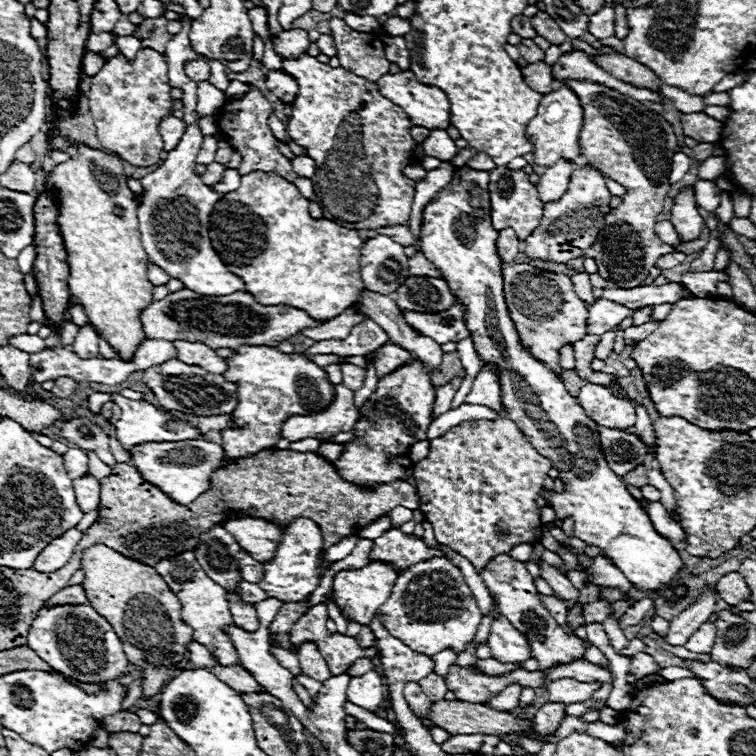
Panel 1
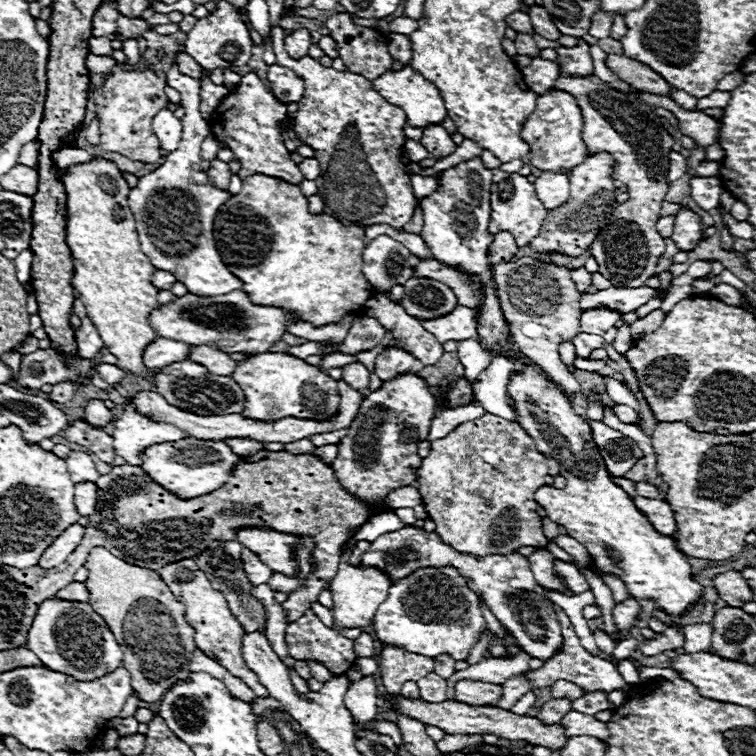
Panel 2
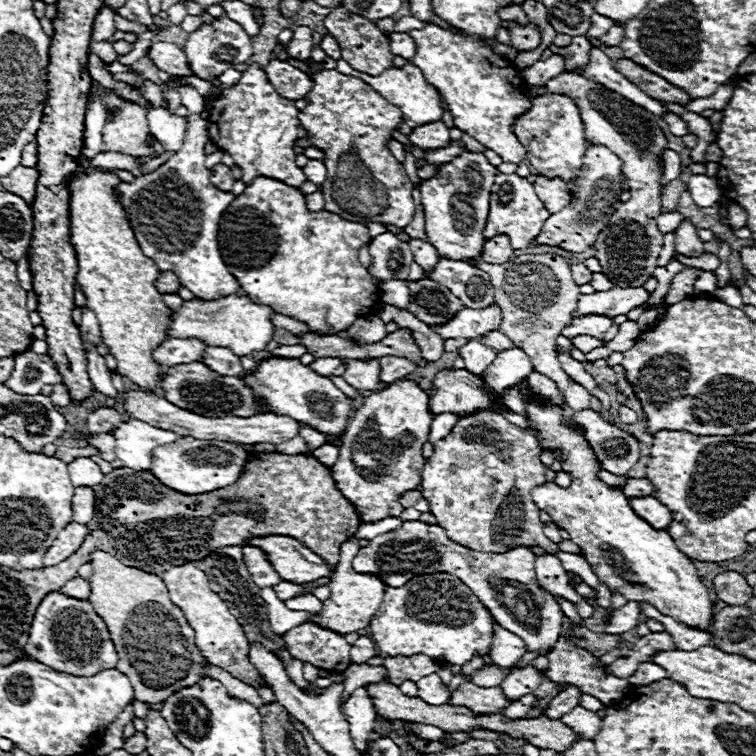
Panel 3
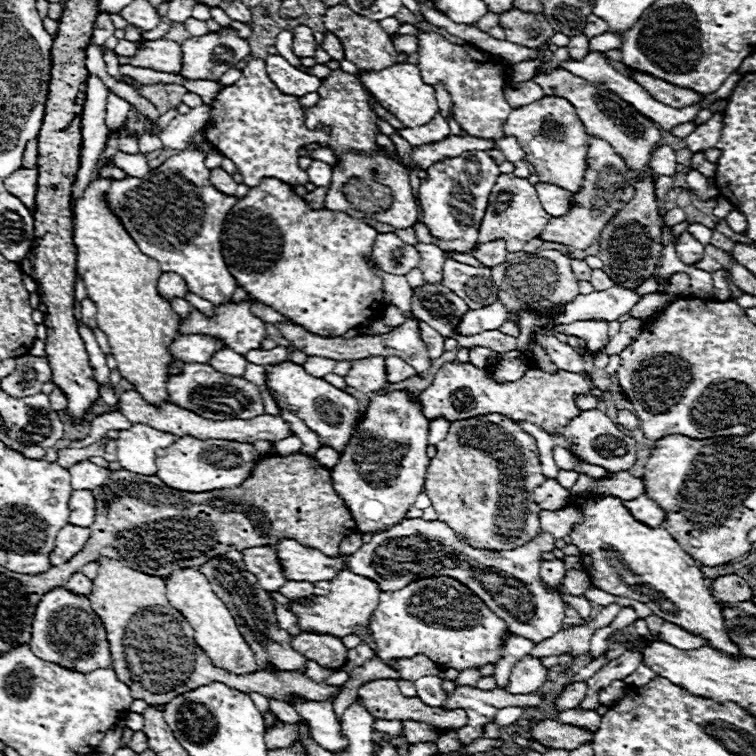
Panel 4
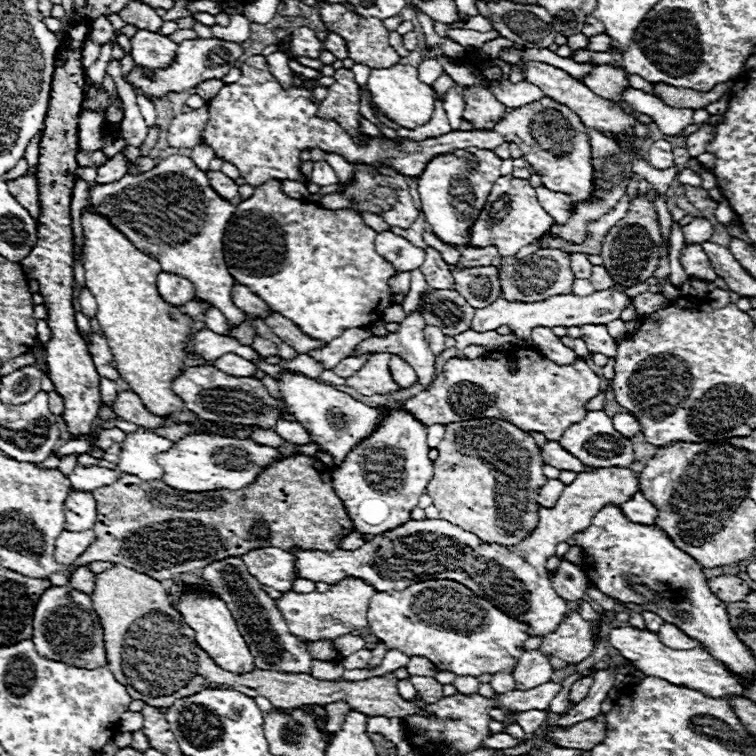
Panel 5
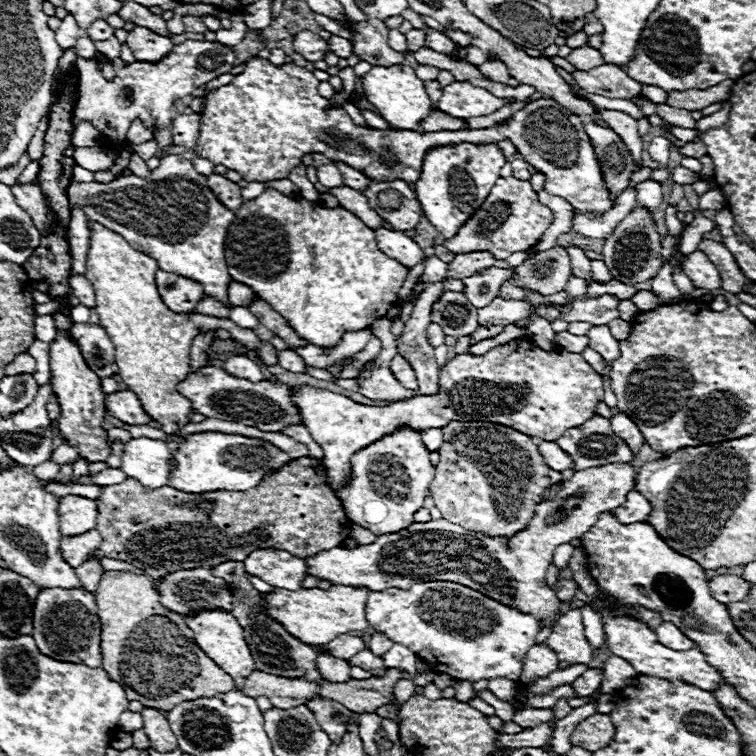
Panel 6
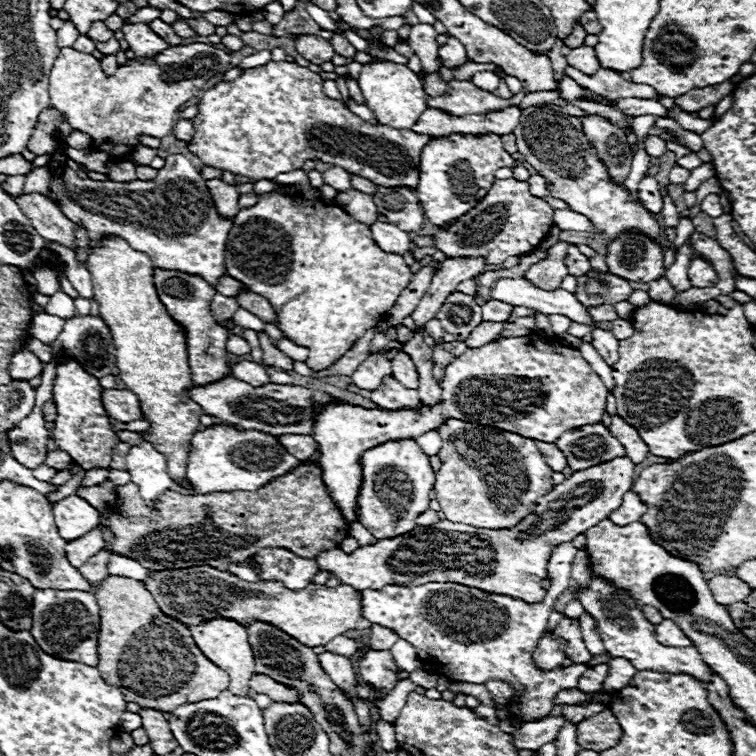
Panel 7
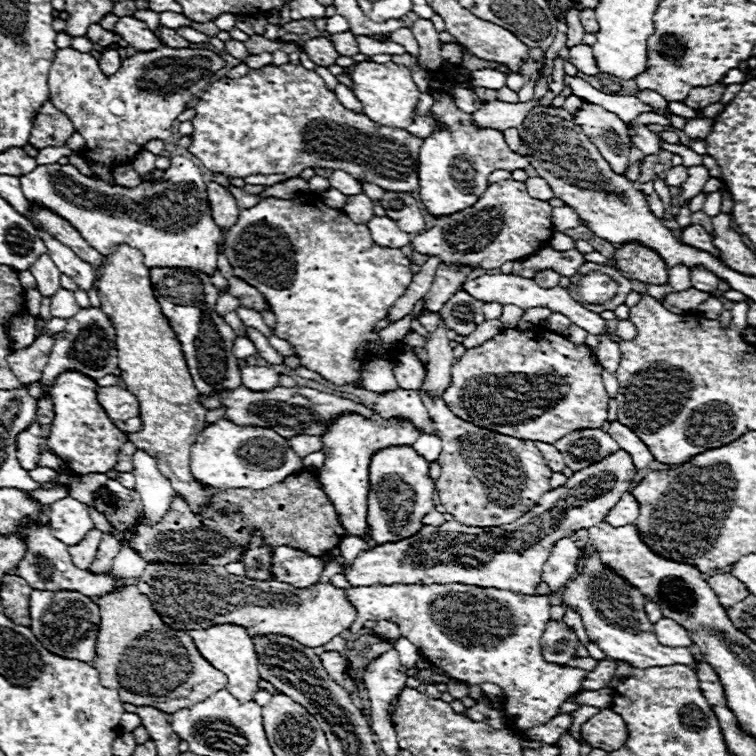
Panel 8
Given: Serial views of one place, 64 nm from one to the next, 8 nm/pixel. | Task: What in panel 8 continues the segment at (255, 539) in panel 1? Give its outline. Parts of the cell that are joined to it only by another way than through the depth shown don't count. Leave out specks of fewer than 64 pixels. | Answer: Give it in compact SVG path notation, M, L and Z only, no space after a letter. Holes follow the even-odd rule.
M618 450L616 454L610 454L608 458L604 458L604 462L596 462L596 466L588 466L584 470L574 472L564 486L544 494L540 498L538 506L534 506L528 514L524 514L522 518L518 518L516 522L512 522L508 526L472 528L472 526L464 526L464 524L458 524L458 522L450 520L450 522L444 522L438 528L422 526L410 538L404 538L404 540L398 540L398 542L386 542L386 544L378 544L378 546L374 546L370 550L362 550L350 566L346 566L344 556L324 554L322 558L324 558L324 562L338 560L344 566L342 568L344 578L354 588L356 586L384 586L384 584L432 584L432 582L448 584L448 582L464 582L468 586L512 590L516 594L534 596L536 586L542 580L540 578L542 576L542 566L544 566L546 558L550 556L552 546L560 538L568 538L568 536L572 536L574 532L578 532L582 528L592 528L598 522L602 522L606 518L606 514L620 502L622 494L630 488L630 484L634 480L634 474L636 474L636 468L632 464L630 454L624 452L624 450ZM510 540L524 540L524 552L512 550L510 544L508 544Z

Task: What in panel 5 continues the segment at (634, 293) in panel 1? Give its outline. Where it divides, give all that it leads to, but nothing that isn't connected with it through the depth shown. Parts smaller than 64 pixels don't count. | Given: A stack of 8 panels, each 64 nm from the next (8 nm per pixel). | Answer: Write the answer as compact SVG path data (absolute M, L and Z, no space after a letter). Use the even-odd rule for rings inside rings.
M600 290L590 296L552 296L544 302L532 302L532 304L518 304L518 302L506 302L504 298L498 298L486 308L476 308L474 318L470 322L470 330L474 332L486 332L496 330L498 326L512 326L514 336L518 338L518 346L532 346L532 330L536 326L580 326L584 322L596 322L596 324L608 324L612 320L618 320L622 310L632 304L632 298L628 298L622 290Z

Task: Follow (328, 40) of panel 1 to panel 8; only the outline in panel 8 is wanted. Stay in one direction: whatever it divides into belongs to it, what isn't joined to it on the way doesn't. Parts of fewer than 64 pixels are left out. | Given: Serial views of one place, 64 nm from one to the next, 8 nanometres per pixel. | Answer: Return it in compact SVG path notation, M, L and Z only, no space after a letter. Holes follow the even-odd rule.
M352 32L334 34L334 36L330 36L330 42L336 46L336 52L340 56L354 56L354 54L358 54L358 44L356 44Z

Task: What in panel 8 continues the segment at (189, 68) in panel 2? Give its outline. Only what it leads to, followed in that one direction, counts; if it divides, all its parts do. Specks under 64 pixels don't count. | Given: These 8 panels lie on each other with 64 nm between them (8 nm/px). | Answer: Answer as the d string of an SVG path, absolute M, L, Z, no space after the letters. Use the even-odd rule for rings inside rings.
M124 16L116 22L114 34L120 34L130 46L134 46L138 52L156 50L162 46L162 42L154 36L154 32L140 20L134 20L132 16Z

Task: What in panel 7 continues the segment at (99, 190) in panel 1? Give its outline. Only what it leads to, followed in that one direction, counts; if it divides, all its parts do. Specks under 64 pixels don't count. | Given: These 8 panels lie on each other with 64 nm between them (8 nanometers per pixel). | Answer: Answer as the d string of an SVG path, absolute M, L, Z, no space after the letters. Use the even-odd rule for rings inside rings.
M106 236L100 240L100 246L92 248L92 254L88 258L88 270L92 274L94 282L94 298L100 306L100 318L106 322L110 328L114 346L116 346L116 366L120 370L120 380L126 384L128 390L132 390L140 400L140 406L144 419L148 420L152 426L145 435L127 431L116 431L122 442L156 442L164 454L168 454L168 474L176 484L188 484L184 474L186 474L186 446L192 438L192 434L200 426L200 416L204 414L192 398L184 394L188 386L192 386L190 378L190 366L188 366L188 350L186 350L186 338L184 338L184 328L168 314L164 304L160 302L154 286L154 266L152 260L146 254L140 254L138 250L132 250L124 238L118 236Z

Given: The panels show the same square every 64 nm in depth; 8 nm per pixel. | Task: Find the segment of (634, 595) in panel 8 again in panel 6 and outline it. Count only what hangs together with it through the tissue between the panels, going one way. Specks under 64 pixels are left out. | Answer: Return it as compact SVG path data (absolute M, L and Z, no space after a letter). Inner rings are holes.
M590 604L596 612L602 614L602 622L604 622L604 636L606 636L606 646L620 658L628 660L634 670L638 674L650 674L650 676L658 676L664 680L682 680L688 682L692 686L698 686L706 692L712 692L720 686L720 682L724 682L722 674L710 666L706 662L704 652L700 652L698 648L690 648L690 650L672 650L662 646L656 640L654 630L648 630L648 626L644 626L644 622L638 622L634 618L630 618L624 612L610 612L606 608L600 608L598 604Z

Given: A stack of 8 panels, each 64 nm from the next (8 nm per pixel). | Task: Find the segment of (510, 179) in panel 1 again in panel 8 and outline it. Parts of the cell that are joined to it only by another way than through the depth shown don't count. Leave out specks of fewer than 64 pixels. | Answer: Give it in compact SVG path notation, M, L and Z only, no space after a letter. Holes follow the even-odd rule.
M502 180L490 184L476 206L448 218L438 218L434 228L416 234L412 238L412 246L418 252L440 256L442 262L470 264L492 270L500 268L508 260L520 260L538 252L552 238L552 232L552 206L544 200L532 198L526 192L524 182Z

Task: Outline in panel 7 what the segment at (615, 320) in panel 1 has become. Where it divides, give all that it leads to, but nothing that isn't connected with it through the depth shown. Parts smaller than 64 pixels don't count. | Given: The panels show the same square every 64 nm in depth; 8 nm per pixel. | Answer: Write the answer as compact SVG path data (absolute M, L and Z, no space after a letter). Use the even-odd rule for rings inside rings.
M594 328L592 330L592 342L590 342L598 354L606 360L606 364L614 364L618 362L618 340L614 338L614 334L610 330L602 330L602 328Z

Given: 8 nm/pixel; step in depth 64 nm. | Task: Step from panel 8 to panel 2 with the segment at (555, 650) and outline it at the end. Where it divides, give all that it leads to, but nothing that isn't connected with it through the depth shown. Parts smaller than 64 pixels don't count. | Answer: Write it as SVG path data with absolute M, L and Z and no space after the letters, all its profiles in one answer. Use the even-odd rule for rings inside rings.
M512 676L512 678L508 678L504 682L504 692L502 692L502 696L500 696L496 706L502 708L502 710L510 710L516 704L516 700L522 698L528 690L532 690L528 680L524 680L522 676Z

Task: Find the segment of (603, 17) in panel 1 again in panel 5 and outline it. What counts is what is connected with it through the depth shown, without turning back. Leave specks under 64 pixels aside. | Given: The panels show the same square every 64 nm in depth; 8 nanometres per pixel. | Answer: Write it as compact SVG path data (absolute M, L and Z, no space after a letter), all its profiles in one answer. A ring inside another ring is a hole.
M588 16L586 18L586 24L584 24L584 34L588 34L588 38L590 36L596 36L596 34L602 34L606 28L604 28L604 24L598 20L598 18L592 18L592 16Z

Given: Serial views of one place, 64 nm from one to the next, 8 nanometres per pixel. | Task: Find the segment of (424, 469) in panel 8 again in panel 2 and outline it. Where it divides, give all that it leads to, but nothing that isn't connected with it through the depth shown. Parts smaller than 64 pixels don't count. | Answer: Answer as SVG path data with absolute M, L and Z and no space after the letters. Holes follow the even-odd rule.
M414 372L398 374L392 380L382 382L382 386L366 396L360 404L358 416L348 428L348 436L342 438L338 444L340 452L338 458L330 464L332 470L336 470L338 482L358 498L364 498L366 502L380 502L386 498L386 492L396 486L412 486L416 482L416 470L420 468L422 458L418 452L418 442L428 438L428 426L436 414L436 396L430 392L424 378L416 376Z

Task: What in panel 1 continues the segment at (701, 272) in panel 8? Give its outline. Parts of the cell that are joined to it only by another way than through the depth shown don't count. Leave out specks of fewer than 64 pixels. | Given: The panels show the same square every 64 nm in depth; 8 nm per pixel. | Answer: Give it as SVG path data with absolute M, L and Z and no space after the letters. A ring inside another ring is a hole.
M694 186L680 188L678 196L672 204L672 224L676 232L682 236L682 242L690 242L700 236L704 228L704 220L698 214L698 204L694 198Z

